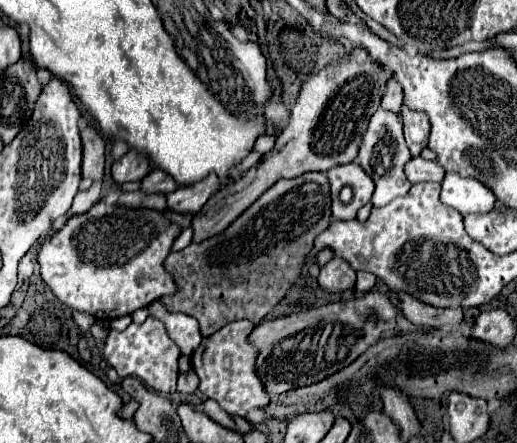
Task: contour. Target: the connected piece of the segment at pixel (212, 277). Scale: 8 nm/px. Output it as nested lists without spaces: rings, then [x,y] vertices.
[[[303,173],[291,181],[277,181],[223,233],[167,255],[163,265],[171,273],[177,293],[161,297],[161,301],[171,311],[199,319],[205,337],[225,323],[245,317],[257,325],[301,277],[313,241],[329,221],[331,195],[325,173]]]

